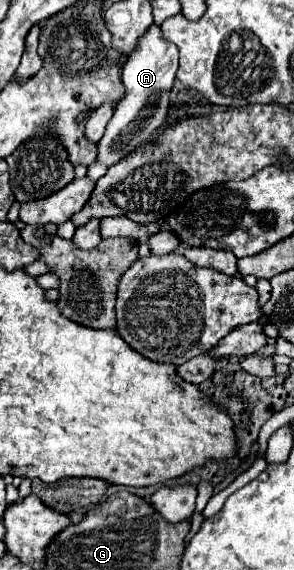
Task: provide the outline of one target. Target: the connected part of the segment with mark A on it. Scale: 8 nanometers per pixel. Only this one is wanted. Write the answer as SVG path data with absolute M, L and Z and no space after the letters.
M152 24L150 30L146 30L146 34L142 36L142 42L138 42L138 50L134 50L134 54L130 54L124 64L122 80L126 86L126 96L116 104L114 116L108 122L102 140L98 142L98 162L88 168L88 176L94 182L106 174L108 166L120 162L126 154L136 150L138 144L150 142L152 134L164 126L176 70L178 48L162 38L162 30L158 24Z

